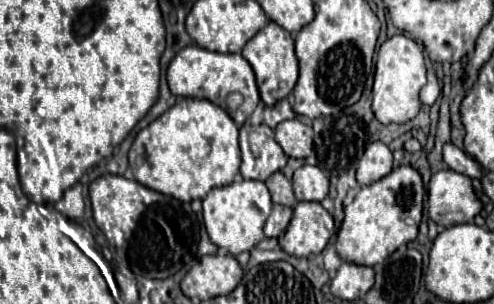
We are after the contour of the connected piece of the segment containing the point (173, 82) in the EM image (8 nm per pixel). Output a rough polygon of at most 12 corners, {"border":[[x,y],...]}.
{"border":[[198,45],[176,53],[168,85],[176,97],[226,109],[240,93],[240,121],[260,103],[256,79],[238,53]]}

